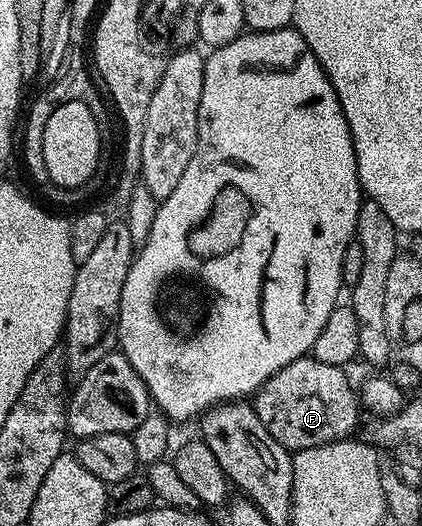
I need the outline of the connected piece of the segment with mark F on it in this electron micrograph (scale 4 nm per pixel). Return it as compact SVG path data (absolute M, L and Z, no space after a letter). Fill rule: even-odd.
M312 355L300 357L265 380L252 398L252 407L276 443L290 451L344 441L363 417L358 390L345 372L342 366L319 363Z

